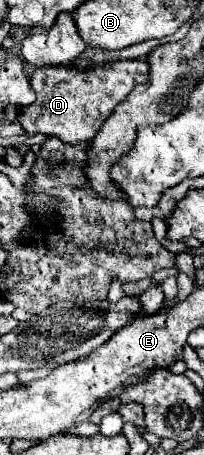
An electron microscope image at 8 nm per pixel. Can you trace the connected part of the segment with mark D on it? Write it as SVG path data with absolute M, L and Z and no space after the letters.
M144 58L96 64L86 70L70 66L36 68L30 78L30 84L36 92L36 100L34 104L20 108L18 124L28 136L56 136L68 144L90 142L102 128L104 120L114 112L116 102L120 102L120 98L126 98L136 84L144 84L146 80L148 64Z

